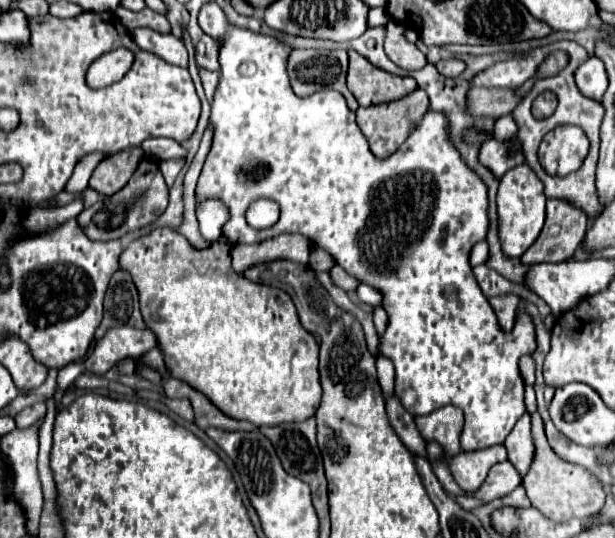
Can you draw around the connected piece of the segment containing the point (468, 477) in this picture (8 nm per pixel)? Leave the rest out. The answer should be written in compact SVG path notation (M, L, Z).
M495 445L491 449L473 451L473 453L459 453L459 471L457 471L457 485L467 491L475 491L483 479L487 477L487 471L495 465L505 461L505 447Z

